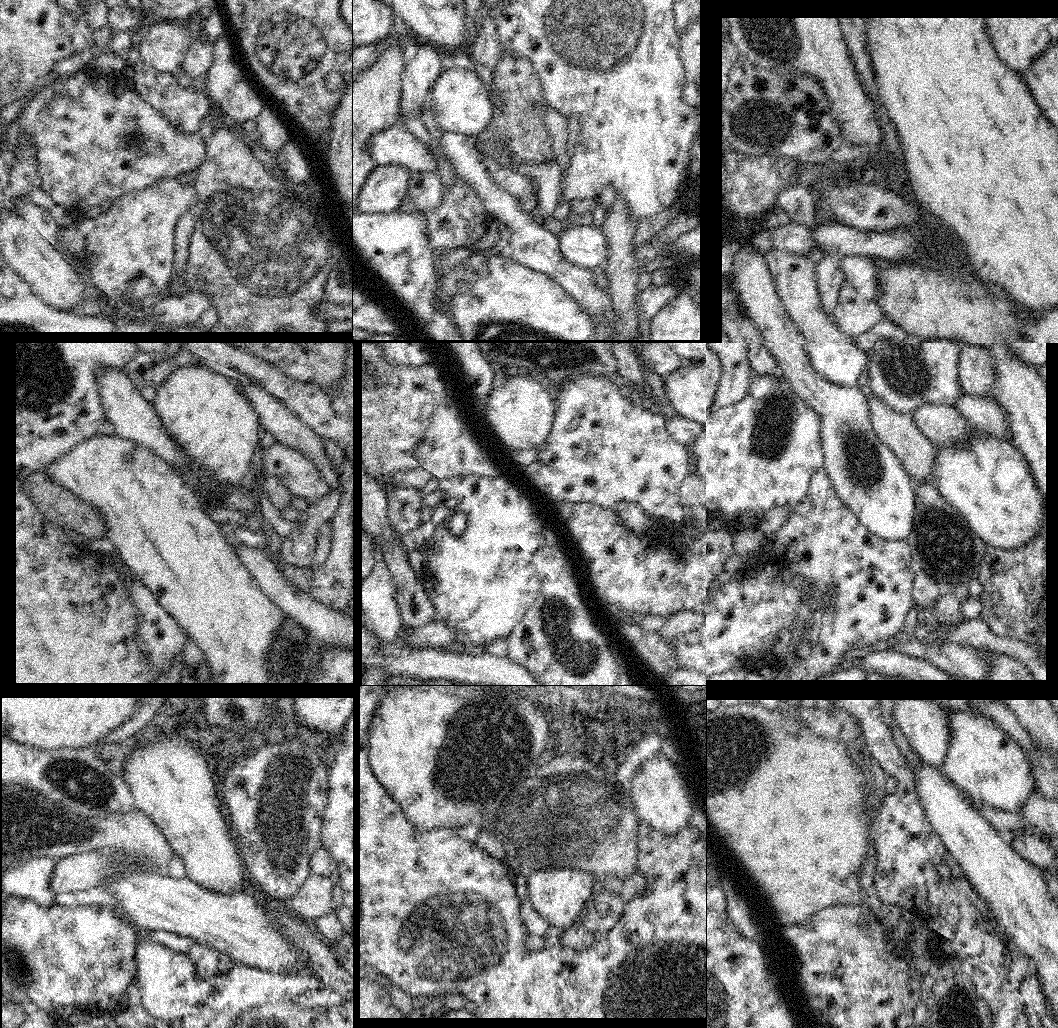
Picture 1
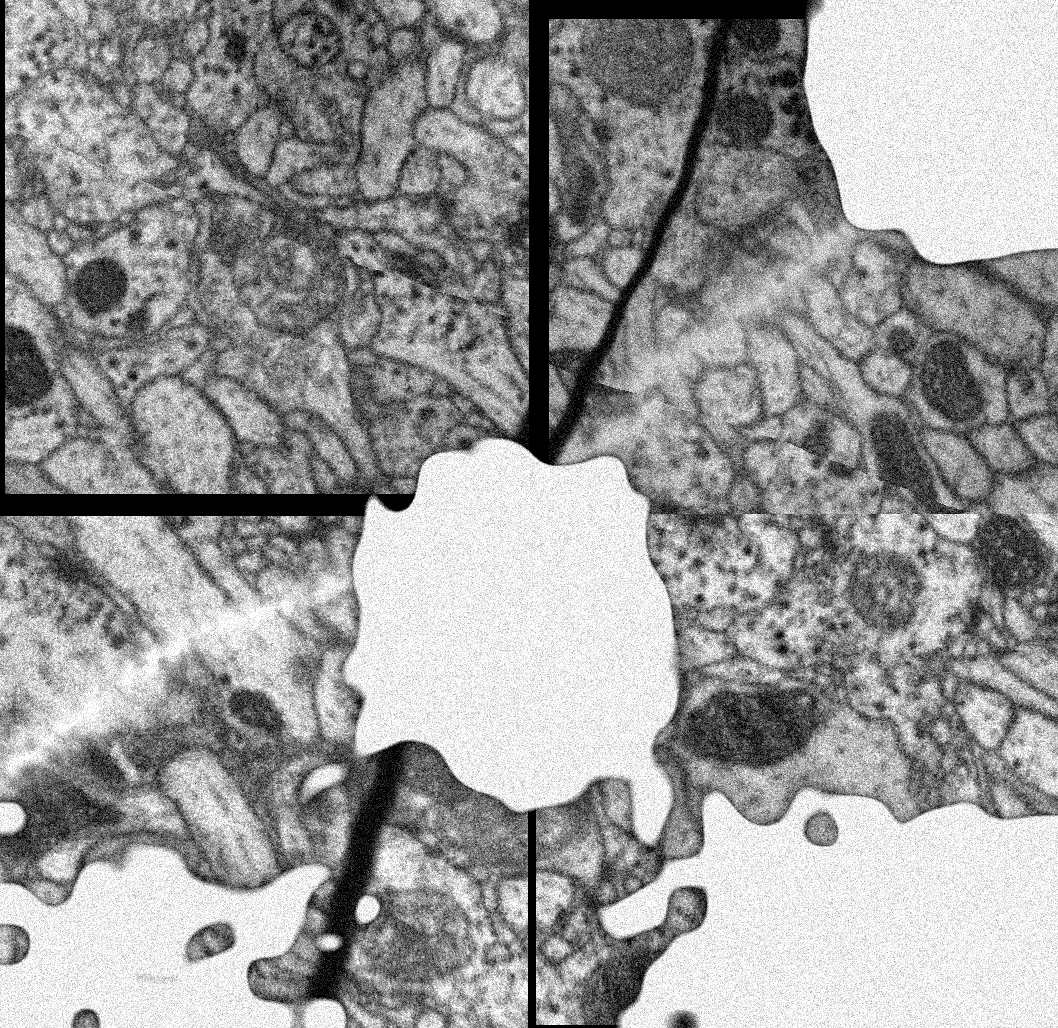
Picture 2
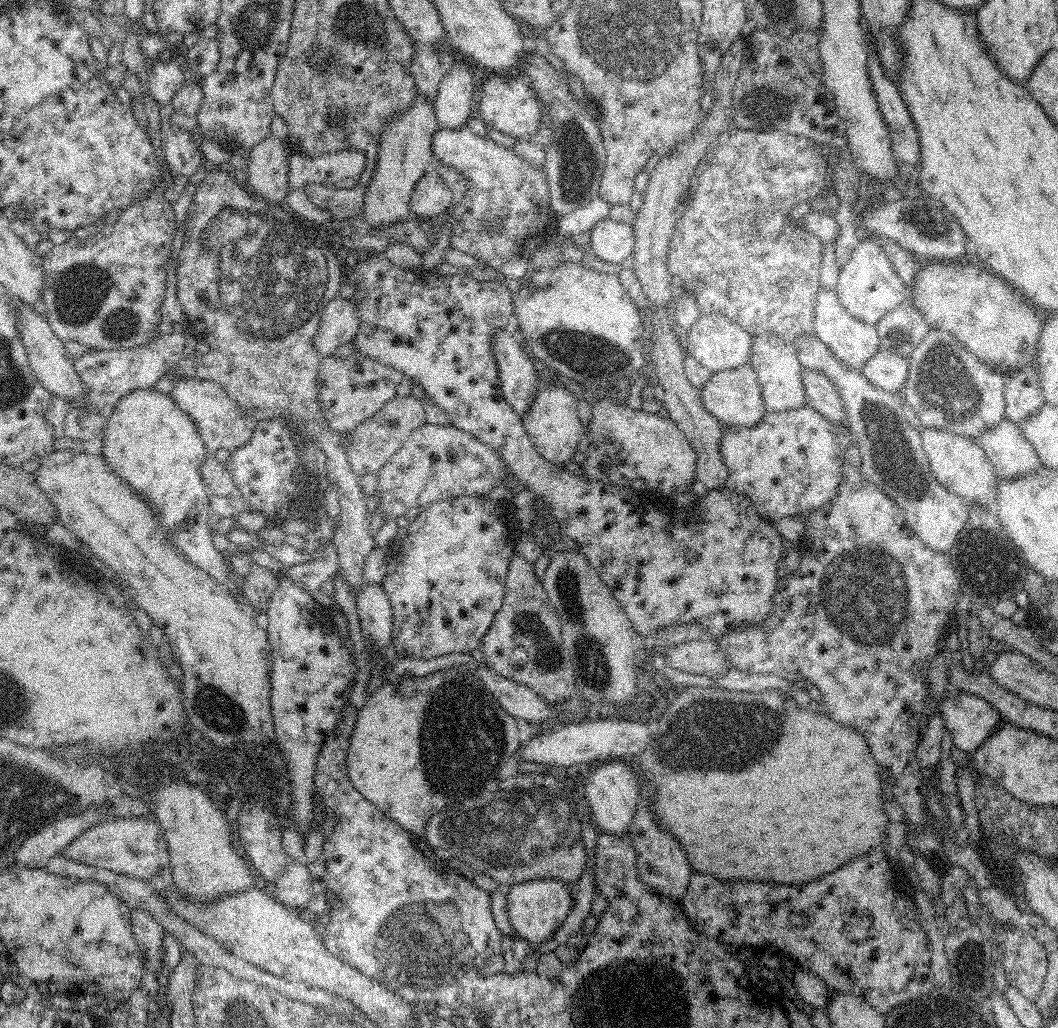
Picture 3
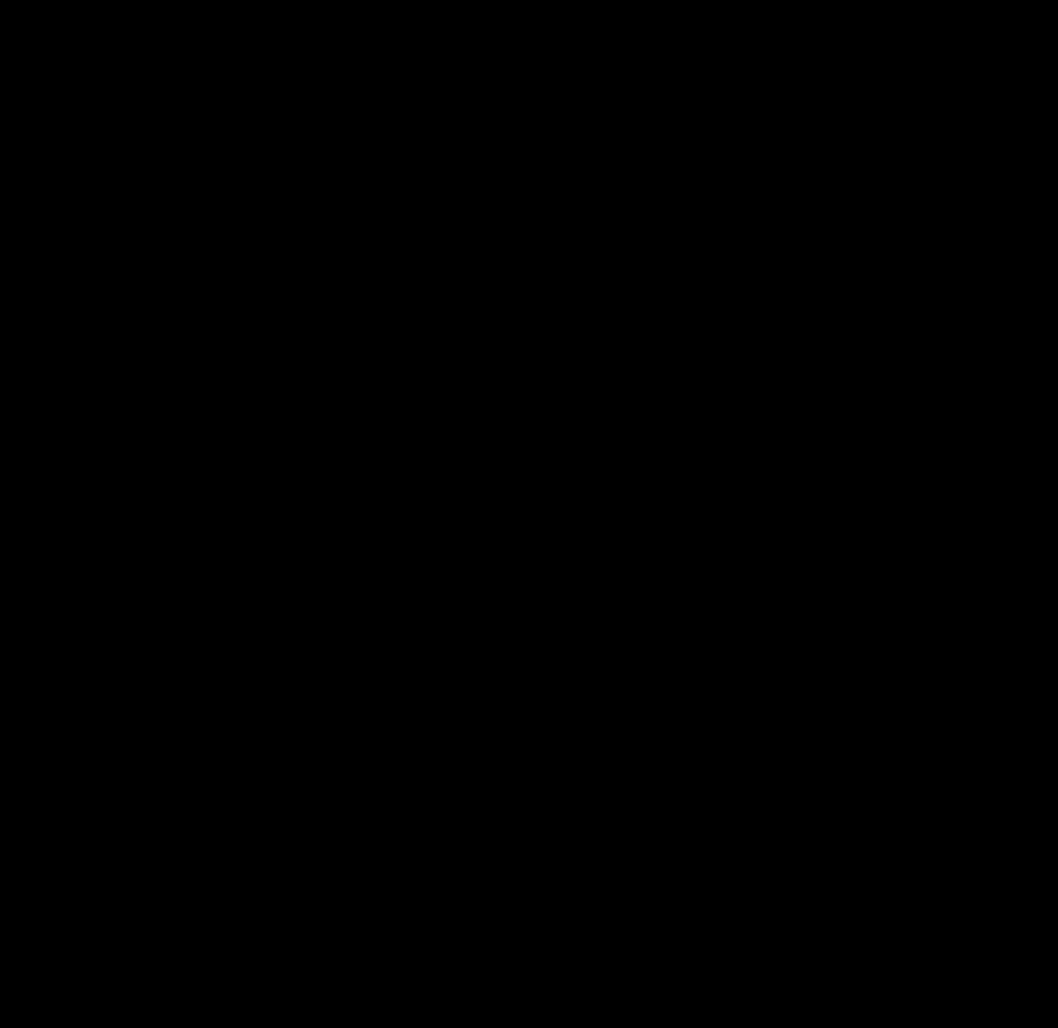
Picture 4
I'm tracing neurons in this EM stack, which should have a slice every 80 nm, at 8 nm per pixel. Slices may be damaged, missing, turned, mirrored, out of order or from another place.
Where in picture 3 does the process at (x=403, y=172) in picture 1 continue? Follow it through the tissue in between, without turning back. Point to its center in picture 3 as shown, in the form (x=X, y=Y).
(x=432, y=197)

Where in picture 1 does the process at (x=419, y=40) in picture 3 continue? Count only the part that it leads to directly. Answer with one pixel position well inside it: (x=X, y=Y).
(x=366, y=20)

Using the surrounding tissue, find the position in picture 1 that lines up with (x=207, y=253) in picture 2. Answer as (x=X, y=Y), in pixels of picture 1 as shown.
(x=193, y=228)

